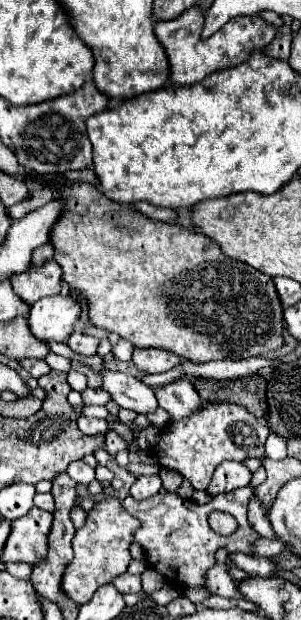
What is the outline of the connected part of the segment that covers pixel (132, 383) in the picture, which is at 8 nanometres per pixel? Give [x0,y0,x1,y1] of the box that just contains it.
[47,341,157,415]

